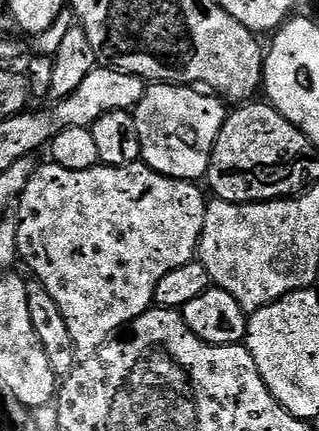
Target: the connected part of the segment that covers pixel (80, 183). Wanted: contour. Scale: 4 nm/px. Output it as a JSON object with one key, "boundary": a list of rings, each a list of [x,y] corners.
{"boundary":[[[50,162],[40,163],[36,167],[33,178],[29,178],[25,190],[17,197],[19,260],[27,263],[28,270],[32,272],[30,275],[39,280],[45,286],[45,290],[53,294],[53,302],[61,306],[65,326],[69,326],[69,338],[73,338],[73,346],[80,357],[86,358],[94,354],[106,340],[112,339],[120,330],[126,329],[132,320],[137,319],[139,315],[152,307],[155,304],[157,282],[161,282],[161,278],[165,278],[169,270],[177,270],[177,266],[185,266],[196,259],[201,230],[205,230],[205,210],[209,203],[204,189],[202,187],[199,189],[199,187],[198,183],[190,180],[174,180],[165,174],[155,172],[142,162],[133,164],[130,168],[100,166],[89,170],[65,170],[65,166],[57,166]]]}

